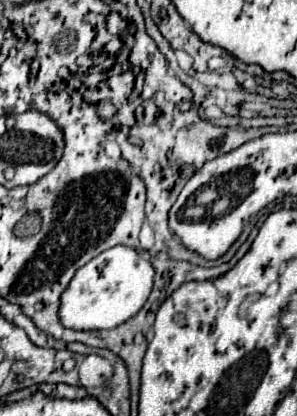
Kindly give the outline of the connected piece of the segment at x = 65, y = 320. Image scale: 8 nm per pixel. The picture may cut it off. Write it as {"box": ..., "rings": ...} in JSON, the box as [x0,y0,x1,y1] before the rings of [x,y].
{"box":[60,245,154,331],"rings":[[[126,245],[106,249],[76,269],[66,291],[60,295],[60,323],[74,331],[114,329],[140,311],[152,291],[152,283],[154,269],[150,261],[138,255],[136,249]]]}

